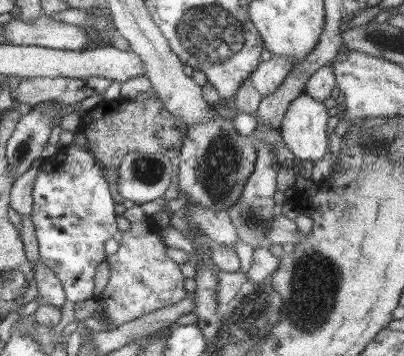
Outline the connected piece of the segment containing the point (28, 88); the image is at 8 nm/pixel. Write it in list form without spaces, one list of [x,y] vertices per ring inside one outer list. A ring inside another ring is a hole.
[[[32,77],[22,79],[16,88],[17,105],[29,105],[34,108],[37,105],[50,101],[59,101],[64,105],[78,106],[86,98],[93,95],[104,95],[112,81],[109,78],[42,78]]]

